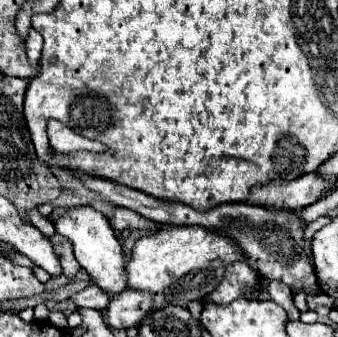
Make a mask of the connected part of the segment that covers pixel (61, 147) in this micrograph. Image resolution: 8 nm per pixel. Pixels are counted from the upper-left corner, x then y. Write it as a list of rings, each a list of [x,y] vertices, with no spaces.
[[[50,119],[48,121],[48,137],[50,137],[50,145],[54,151],[58,153],[72,153],[72,151],[106,151],[106,147],[98,141],[86,139],[78,133],[74,133],[72,129],[68,129],[64,123]]]

